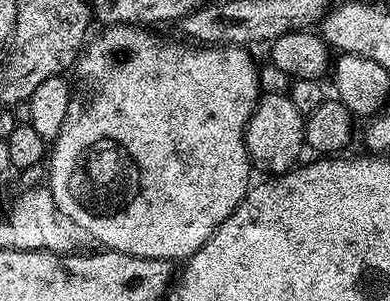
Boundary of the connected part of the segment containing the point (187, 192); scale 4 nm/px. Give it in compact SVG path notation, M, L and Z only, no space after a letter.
M114 24L106 27L102 36L97 36L93 41L88 41L87 47L78 55L75 61L75 73L77 72L77 81L74 79L71 84L73 97L67 110L67 118L63 118L63 130L59 130L56 140L52 141L51 151L47 156L47 172L55 172L55 184L59 186L71 164L75 162L77 152L91 142L93 138L101 136L113 136L113 138L125 138L117 140L121 144L127 144L129 150L135 154L141 170L143 170L143 194L137 198L133 214L127 214L127 218L119 218L117 228L115 222L111 224L109 230L109 250L114 252L126 252L129 256L138 256L139 258L163 258L174 262L184 261L186 258L195 255L211 238L211 234L228 216L241 204L242 198L251 187L249 172L251 173L251 161L249 151L245 149L245 127L253 113L253 107L257 105L261 91L261 74L258 61L253 61L253 56L248 47L245 46L194 46L192 43L184 42L180 44L177 40L164 40L161 36L156 36L156 31L150 30L145 26L136 24Z

